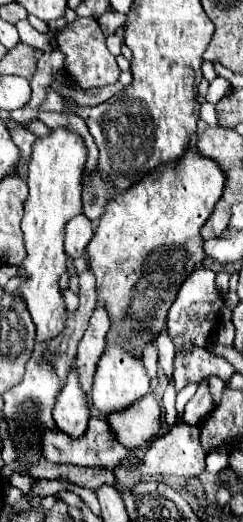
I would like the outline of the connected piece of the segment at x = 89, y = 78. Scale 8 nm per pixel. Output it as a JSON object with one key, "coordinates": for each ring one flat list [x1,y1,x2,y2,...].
{"coordinates":[[76,18,72,24,68,24,64,30,56,34,60,50,66,56,64,70,70,76,74,84,80,88,98,88,106,84,114,84,118,80,120,68,116,64,116,58,108,52,104,44,104,34,96,22,96,18]]}

